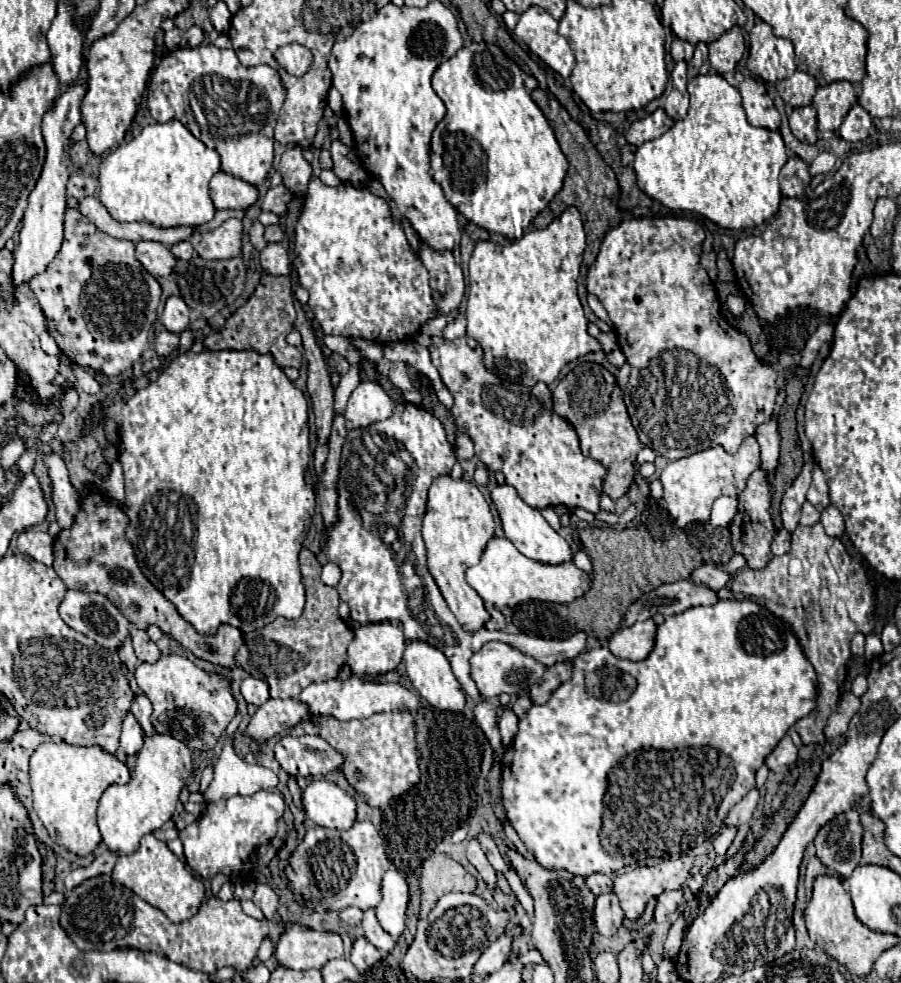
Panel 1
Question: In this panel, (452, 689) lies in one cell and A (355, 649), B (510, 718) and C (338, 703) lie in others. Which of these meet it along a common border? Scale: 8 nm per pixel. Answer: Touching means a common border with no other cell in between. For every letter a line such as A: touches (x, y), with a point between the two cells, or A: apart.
A: touches (403, 650)
B: apart
C: touches (419, 695)

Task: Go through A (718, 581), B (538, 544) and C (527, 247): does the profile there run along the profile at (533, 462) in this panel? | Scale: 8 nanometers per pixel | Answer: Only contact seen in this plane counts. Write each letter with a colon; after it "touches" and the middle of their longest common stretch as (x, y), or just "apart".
A: apart
B: touches (521, 498)
C: touches (495, 373)

